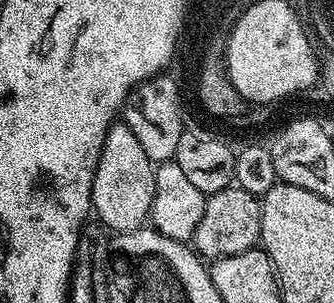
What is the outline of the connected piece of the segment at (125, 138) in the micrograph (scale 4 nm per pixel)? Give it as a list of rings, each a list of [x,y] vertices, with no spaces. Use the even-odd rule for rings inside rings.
[[[118,121],[110,127],[103,141],[103,149],[99,153],[99,165],[93,174],[93,206],[92,210],[98,215],[100,226],[113,233],[122,231],[139,231],[149,223],[151,201],[155,201],[155,165],[143,153],[135,133],[124,121]]]

